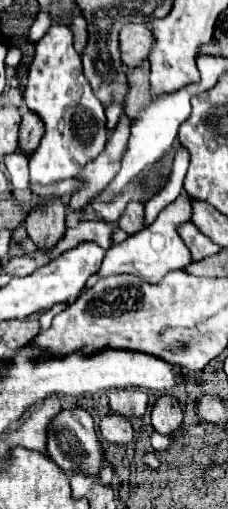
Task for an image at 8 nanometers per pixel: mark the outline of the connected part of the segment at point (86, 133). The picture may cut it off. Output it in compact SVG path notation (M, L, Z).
M53 23L43 39L37 41L23 97L27 107L45 125L41 145L29 159L31 183L49 185L59 179L75 177L87 161L95 159L105 149L105 109L81 73L81 57L73 49L73 33L67 23Z

